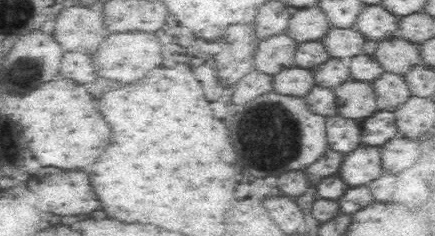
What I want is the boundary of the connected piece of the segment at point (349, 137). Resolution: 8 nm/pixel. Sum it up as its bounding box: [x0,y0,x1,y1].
[326,114,359,156]

